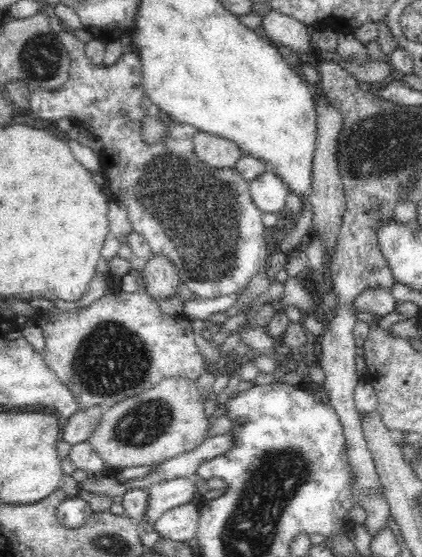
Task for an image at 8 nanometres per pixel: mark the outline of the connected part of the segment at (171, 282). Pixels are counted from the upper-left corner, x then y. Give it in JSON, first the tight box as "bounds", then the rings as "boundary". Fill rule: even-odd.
{"bounds":[142,255,181,300],"boundary":[[[153,255],[142,269],[144,292],[154,300],[178,297],[178,285],[181,283],[178,269],[164,255]]]}

